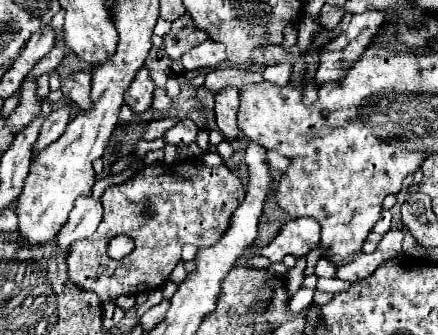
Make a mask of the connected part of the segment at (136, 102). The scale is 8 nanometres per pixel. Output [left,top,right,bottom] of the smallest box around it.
[124,66,156,118]

